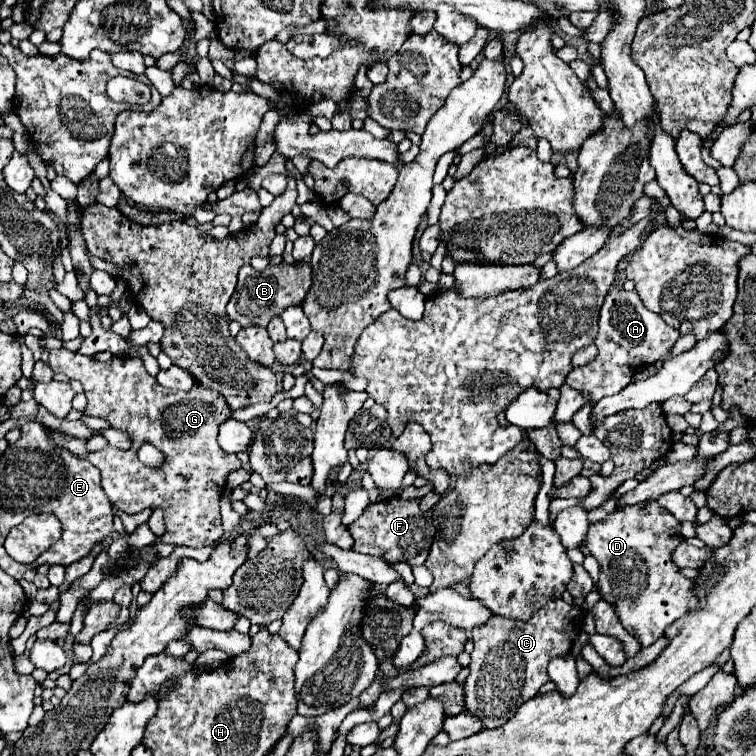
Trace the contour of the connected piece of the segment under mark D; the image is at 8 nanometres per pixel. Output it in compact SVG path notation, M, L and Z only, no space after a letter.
M640 503L638 507L620 507L606 515L604 521L590 525L586 535L586 547L590 555L600 563L600 597L614 603L622 625L630 635L634 635L642 647L652 645L664 635L664 629L680 619L684 613L698 605L698 599L692 593L692 581L678 573L678 567L672 563L670 553L682 543L680 523L664 507L654 503Z

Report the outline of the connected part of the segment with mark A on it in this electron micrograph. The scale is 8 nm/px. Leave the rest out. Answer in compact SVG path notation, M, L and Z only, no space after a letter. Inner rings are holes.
M624 289L610 291L606 295L606 301L600 309L598 325L600 329L594 339L594 345L598 347L598 357L584 367L572 369L566 377L566 383L572 389L586 391L594 401L620 392L624 385L628 385L628 367L636 371L640 367L656 363L670 351L670 347L680 337L680 333L674 331L674 327L670 327L662 317L658 317L658 313L646 309L642 299L638 299L636 291ZM614 379L618 381L618 386L612 386Z

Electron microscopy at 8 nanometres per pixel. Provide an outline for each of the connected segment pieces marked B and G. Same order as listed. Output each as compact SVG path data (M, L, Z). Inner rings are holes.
M308 263L304 265L268 265L264 271L256 271L250 265L240 269L236 291L228 303L228 317L238 321L242 327L266 327L274 315L280 315L286 307L298 305L304 301L312 283L312 269Z
M54 349L54 351L50 351L48 365L52 371L60 371L68 379L78 379L82 383L84 393L88 397L88 405L84 409L86 415L94 415L94 417L108 421L112 427L128 433L132 439L130 449L106 447L102 451L88 453L86 449L76 451L76 445L84 445L82 439L74 439L72 435L62 435L62 433L56 435L52 431L54 443L70 449L72 453L80 453L94 467L100 469L102 487L104 487L108 499L116 507L120 507L124 513L140 513L142 509L162 509L164 511L164 525L166 525L166 531L158 537L158 541L162 541L162 543L202 547L202 545L210 545L210 543L216 543L218 539L222 539L224 531L222 531L222 519L220 519L220 497L222 497L228 475L234 469L242 467L238 455L222 451L222 447L216 441L218 427L226 419L232 417L232 409L226 403L226 399L222 399L222 395L218 395L218 391L210 391L208 387L202 387L200 383L196 383L190 391L170 391L168 387L162 387L156 381L156 377L148 375L142 359L138 359L138 357L120 355L120 357L112 357L106 363L100 363L92 357L84 357L80 353L68 351L68 349ZM144 441L152 443L158 451L162 451L164 463L160 467L148 467L148 465L138 461L134 451L138 451L138 447Z

